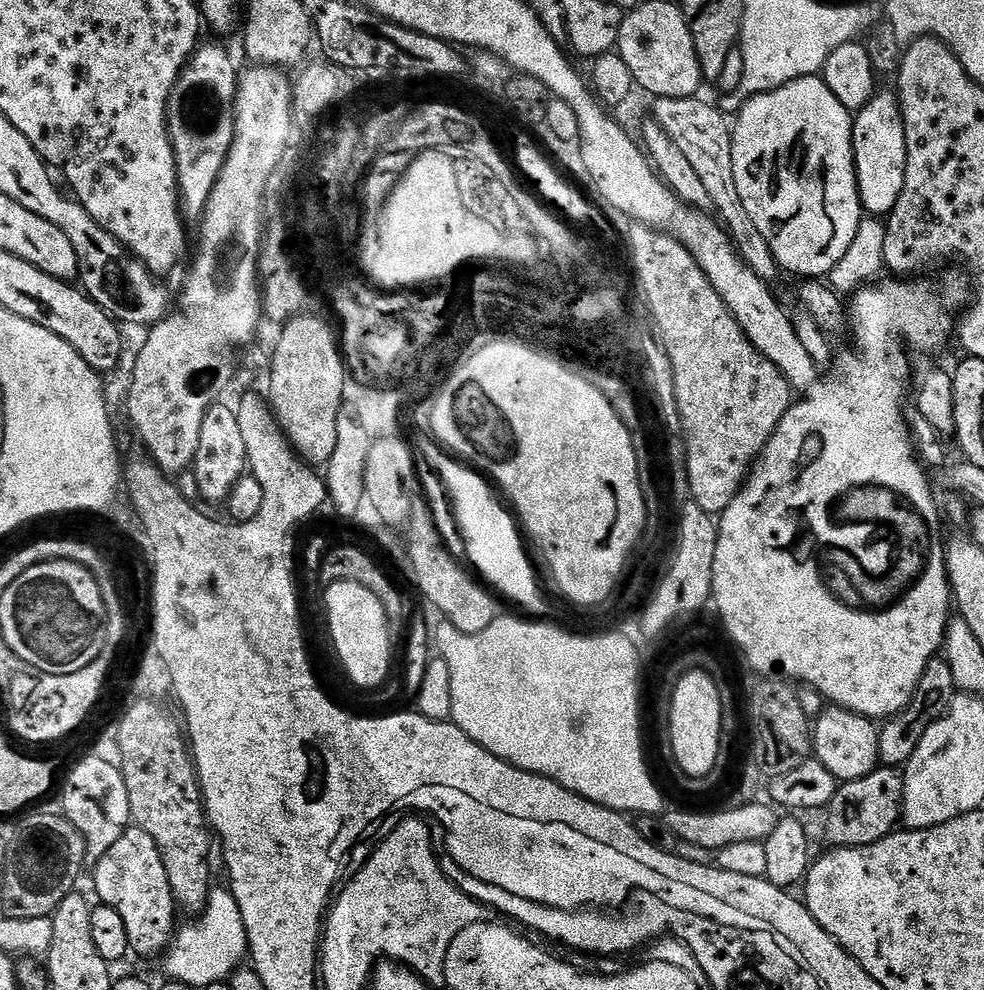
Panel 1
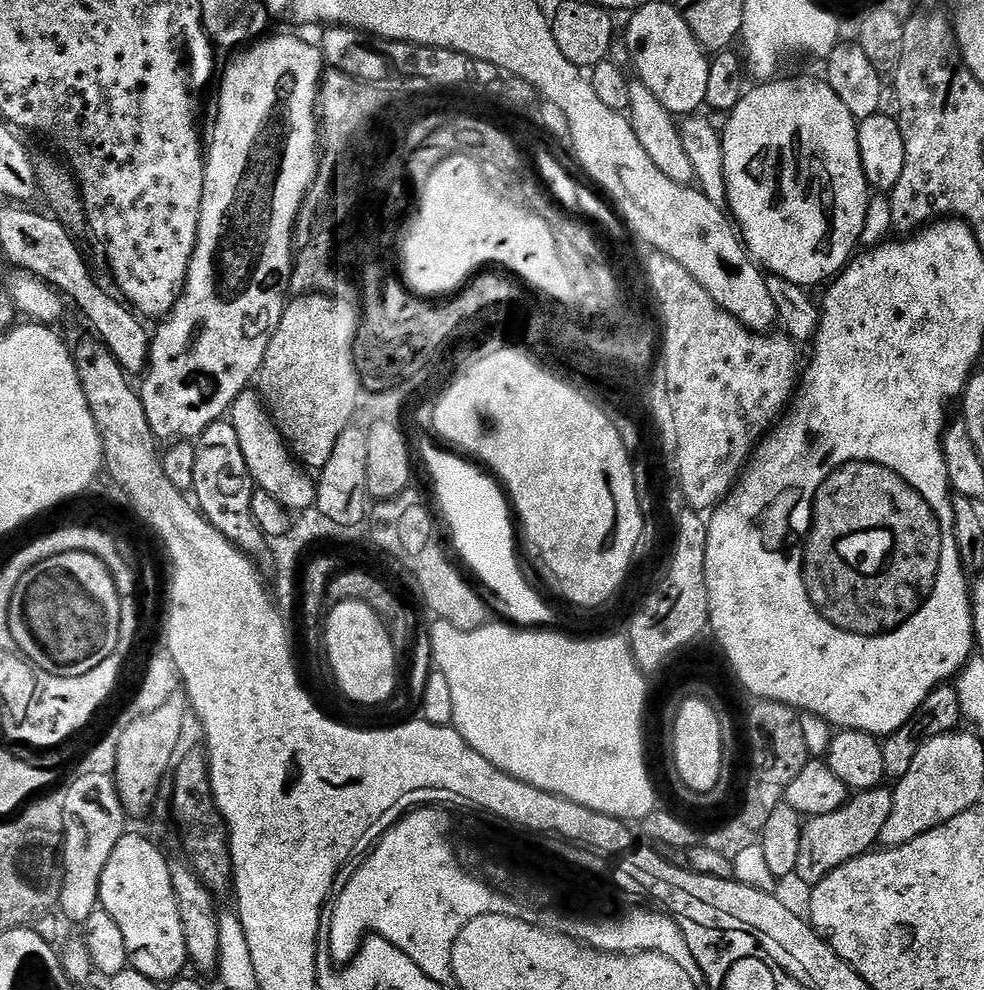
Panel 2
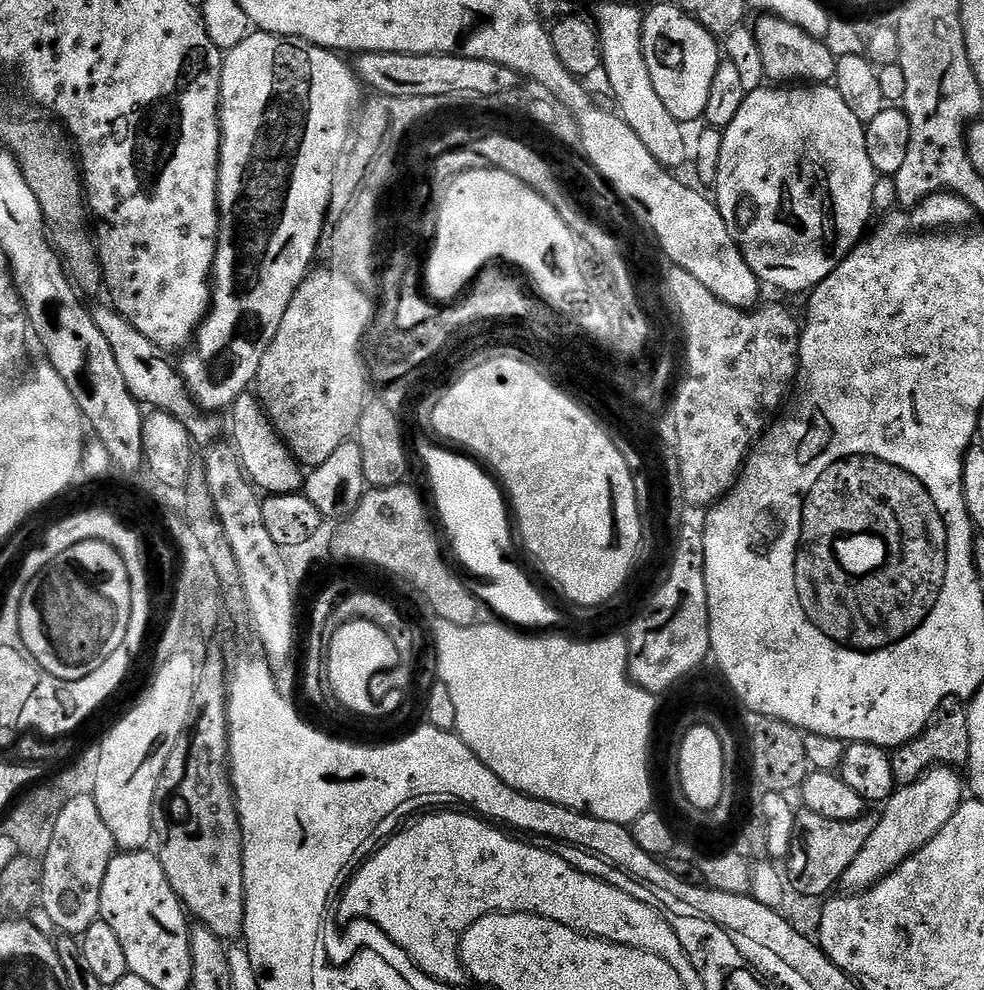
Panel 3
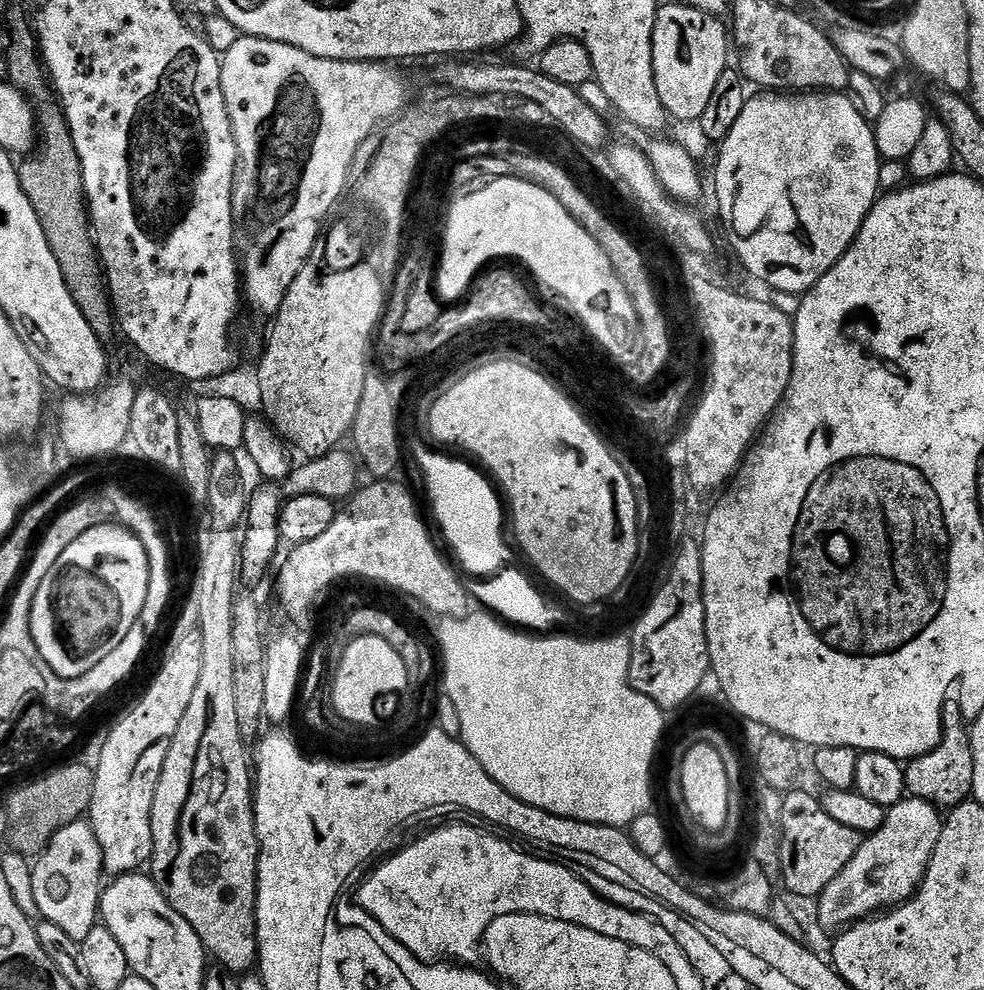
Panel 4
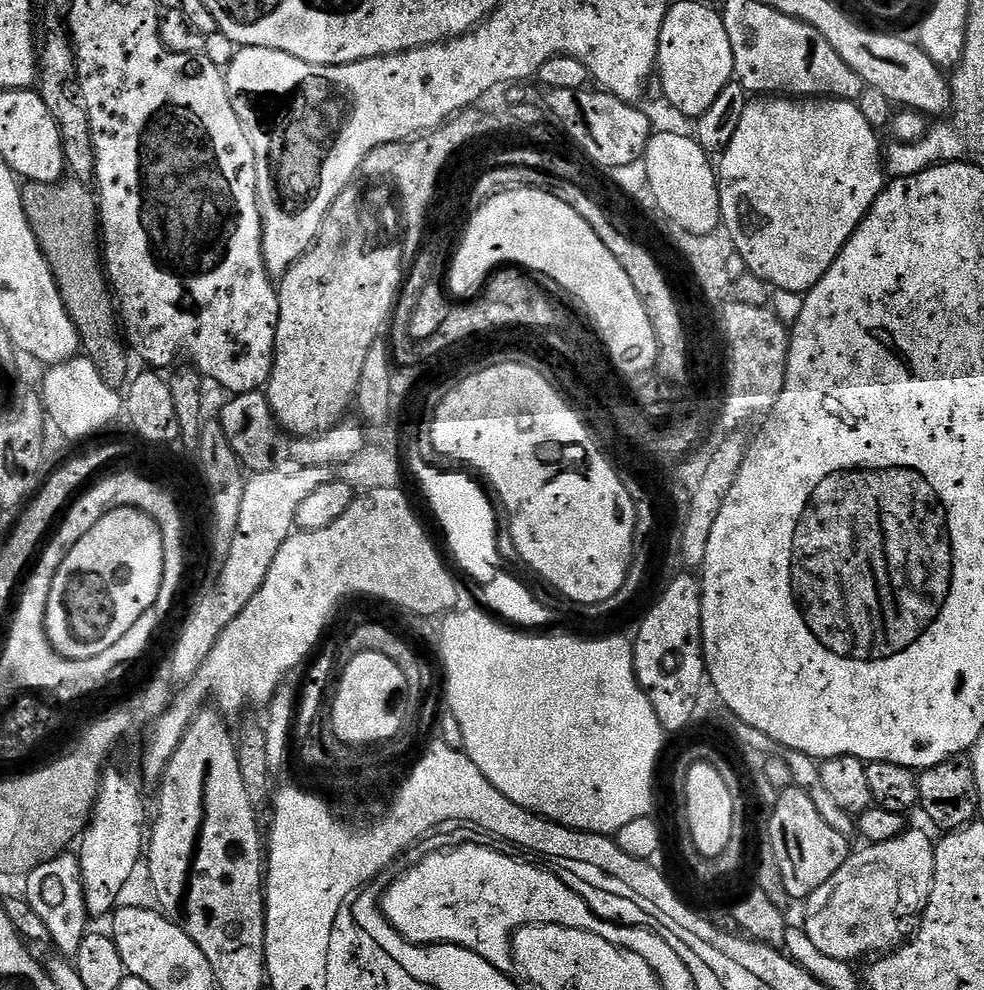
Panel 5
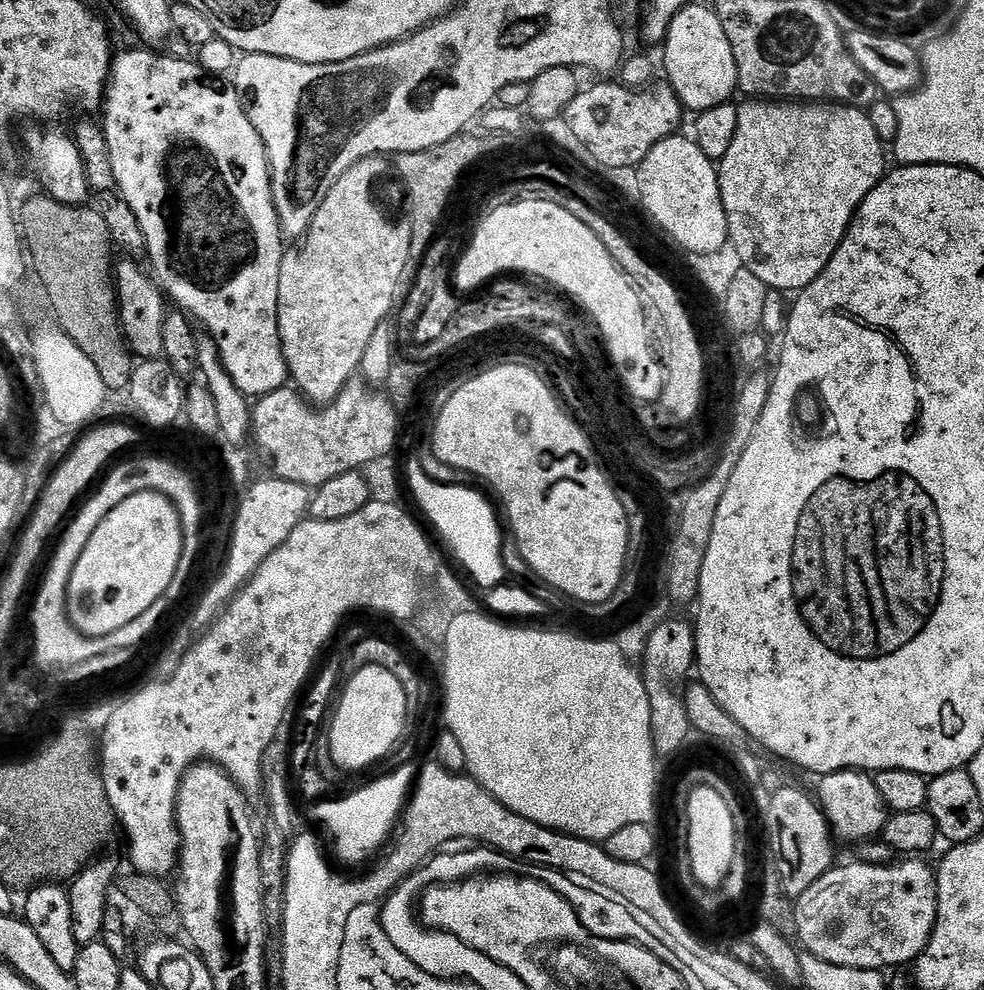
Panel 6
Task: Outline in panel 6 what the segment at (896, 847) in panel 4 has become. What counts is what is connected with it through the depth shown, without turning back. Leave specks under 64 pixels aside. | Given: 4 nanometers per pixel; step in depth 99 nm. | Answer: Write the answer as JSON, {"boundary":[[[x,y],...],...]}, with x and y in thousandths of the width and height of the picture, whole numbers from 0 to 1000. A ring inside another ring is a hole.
{"boundary":[[[915,867],[910,871],[898,874],[886,874],[873,871],[865,871],[866,873],[858,873],[848,875],[835,887],[831,887],[831,891],[827,891],[827,895],[823,895],[823,899],[819,899],[808,910],[809,927],[810,927],[810,946],[815,955],[816,961],[827,964],[831,968],[835,968],[835,972],[848,972],[848,976],[868,976],[872,980],[903,980],[902,978],[911,978],[914,974],[926,975],[941,960],[941,956],[945,952],[945,943],[951,934],[951,924],[953,923],[953,903],[951,902],[951,882],[948,874],[943,874],[939,867]]]}

